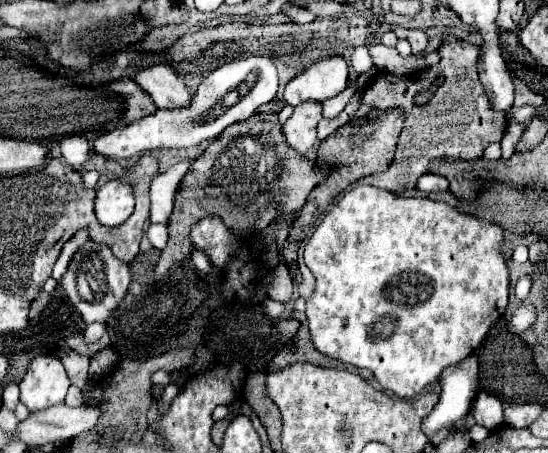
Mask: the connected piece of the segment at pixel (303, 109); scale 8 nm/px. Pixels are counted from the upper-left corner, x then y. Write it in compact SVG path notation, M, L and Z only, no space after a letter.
M305 100L295 106L293 116L283 124L283 132L287 136L287 144L301 154L307 154L317 140L317 124L323 118L323 102Z

